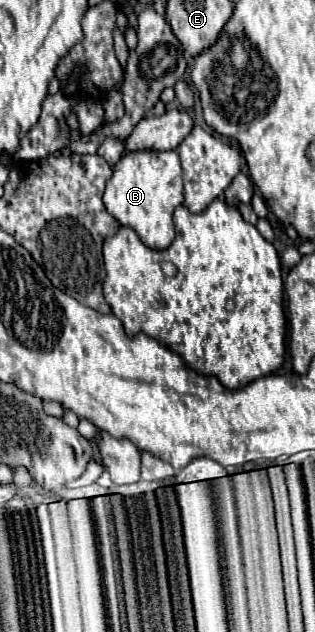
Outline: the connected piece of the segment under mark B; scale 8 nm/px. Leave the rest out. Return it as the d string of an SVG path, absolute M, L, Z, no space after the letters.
M176 151L124 153L114 165L112 179L104 191L106 211L124 227L132 227L150 249L166 249L174 241L172 213L182 205L182 167Z

